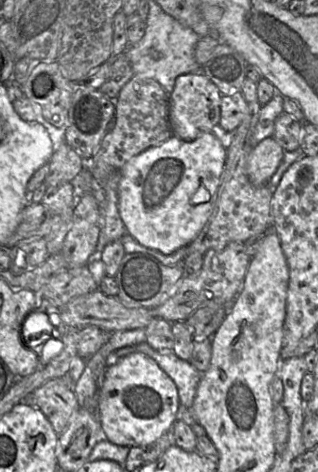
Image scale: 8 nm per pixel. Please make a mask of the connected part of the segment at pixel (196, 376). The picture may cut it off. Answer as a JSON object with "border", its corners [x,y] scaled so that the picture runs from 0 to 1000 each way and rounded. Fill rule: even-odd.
{"border":[[[459,722],[346,748],[336,758],[336,778],[381,756],[421,746],[453,748],[494,767],[557,818],[569,867],[597,869],[632,803],[632,790],[594,765],[563,758],[544,744],[503,746],[481,739]]]}

